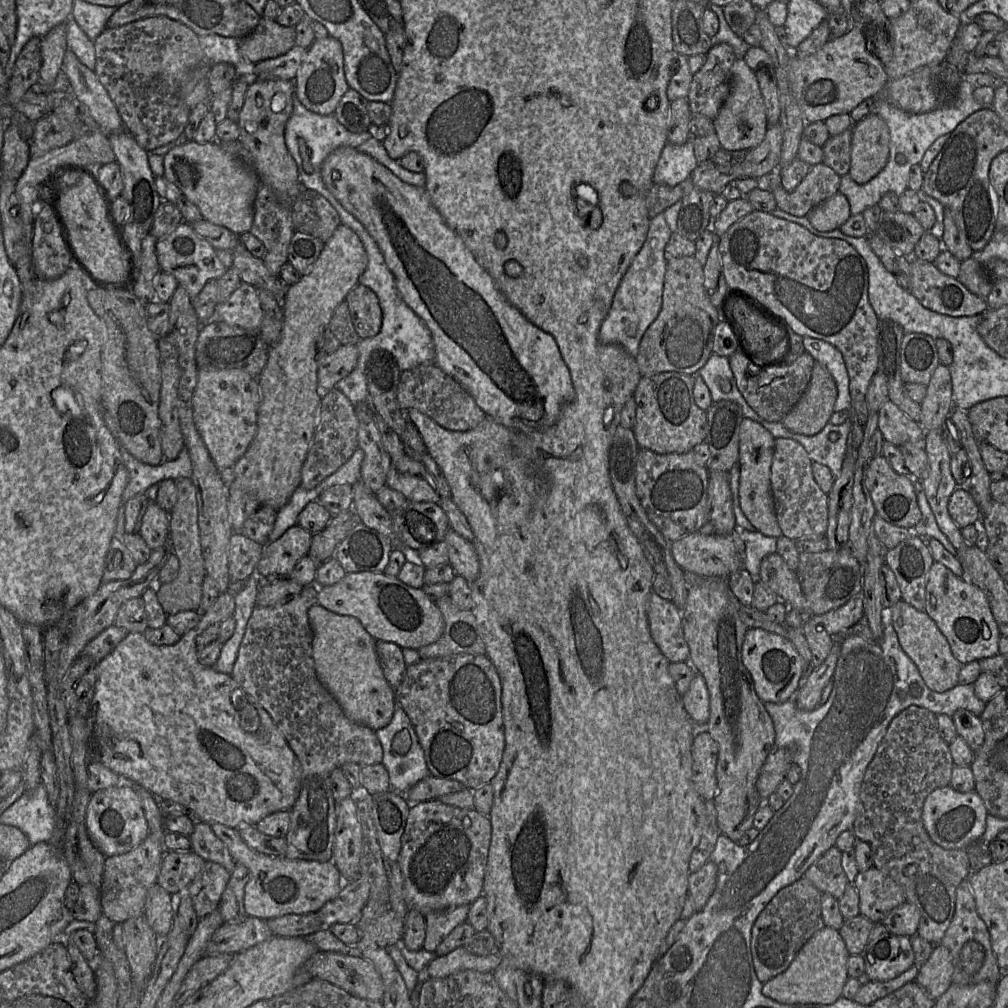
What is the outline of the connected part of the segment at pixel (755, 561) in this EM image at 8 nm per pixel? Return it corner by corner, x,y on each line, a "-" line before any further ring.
738,528
737,531
745,544
742,566
749,572
752,578
758,580
761,561
767,555
776,552
777,538
742,528

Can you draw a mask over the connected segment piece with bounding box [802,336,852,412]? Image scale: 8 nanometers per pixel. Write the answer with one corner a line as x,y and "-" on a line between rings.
802,337
803,346
813,359
826,367
835,380
837,387
837,399
834,411
846,411
852,406
849,391
849,376
841,352
830,343
812,338

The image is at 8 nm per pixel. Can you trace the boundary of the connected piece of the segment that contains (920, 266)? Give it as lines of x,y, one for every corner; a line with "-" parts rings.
911,257
910,292
925,308
939,314
961,317
983,314
987,309
986,300
973,294
957,278
943,274
934,264

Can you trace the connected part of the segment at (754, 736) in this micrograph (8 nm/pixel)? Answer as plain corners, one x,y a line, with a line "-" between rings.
703,576
704,582
691,585
682,612
684,639
689,647
689,663
705,682
709,692
709,718
705,725
718,743
716,763
717,792
713,798
717,813
717,825
721,833
738,842
753,826
754,816
763,802
756,790
756,780
769,752
775,748
775,730
764,702
758,697
751,674
742,662
742,645
749,629
741,620
739,608
731,601
727,578

